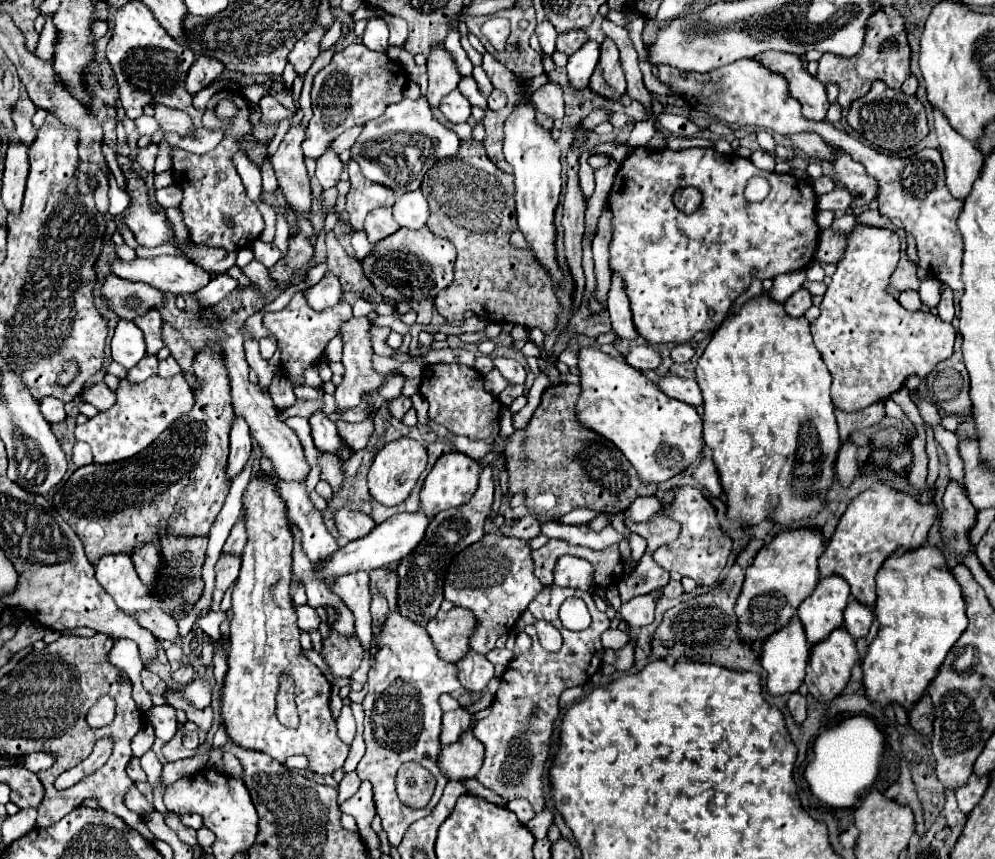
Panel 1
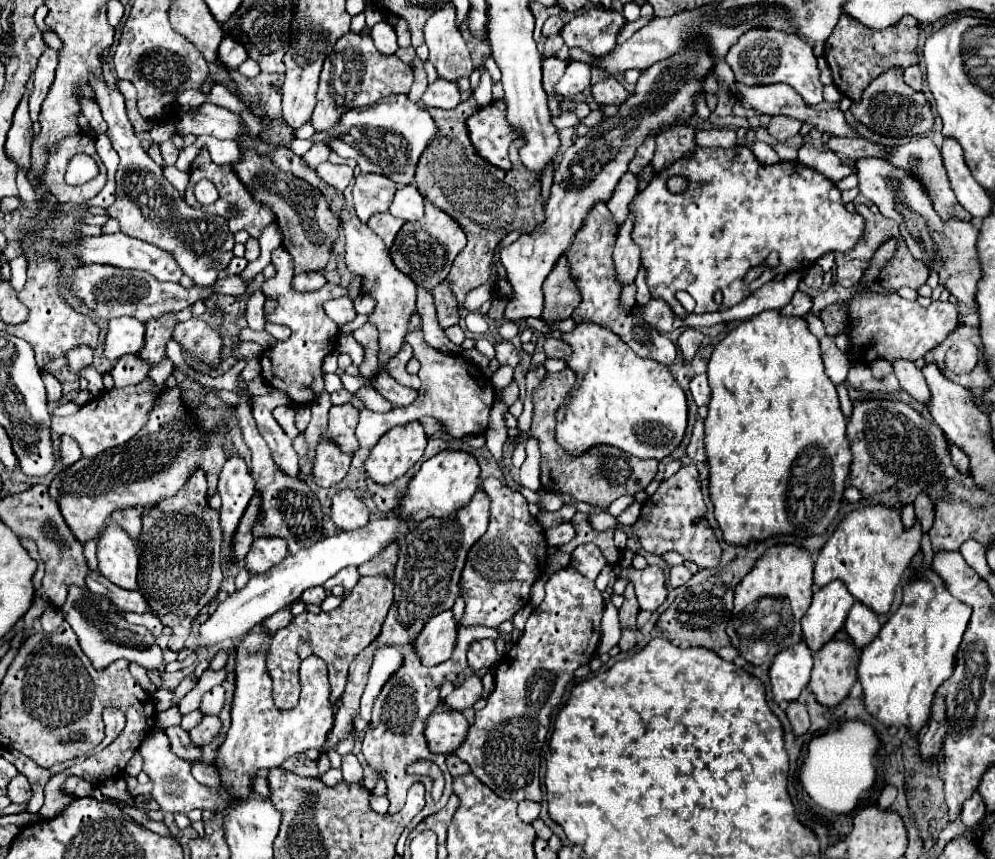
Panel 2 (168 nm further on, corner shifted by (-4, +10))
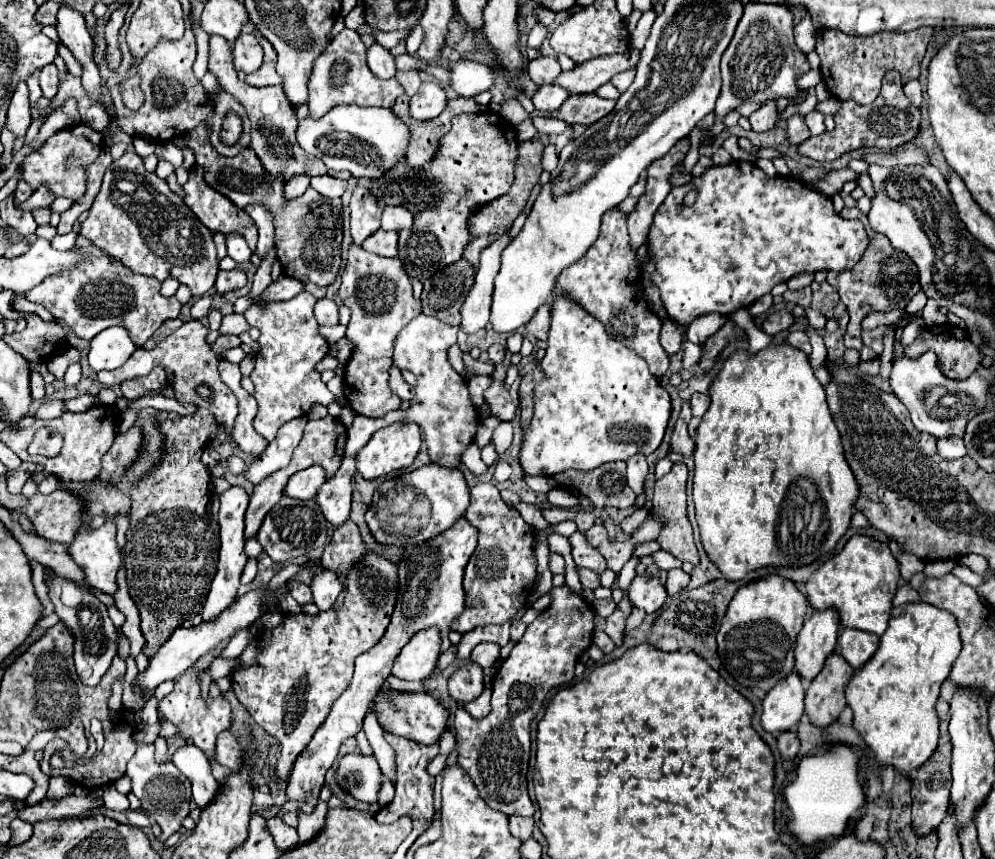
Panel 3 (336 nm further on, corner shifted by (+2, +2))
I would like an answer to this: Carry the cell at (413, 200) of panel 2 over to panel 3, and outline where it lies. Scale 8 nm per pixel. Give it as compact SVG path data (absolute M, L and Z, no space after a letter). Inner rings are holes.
M386 206L384 214L382 214L382 228L384 230L404 230L404 228L412 228L414 224L414 216L408 208L404 206Z

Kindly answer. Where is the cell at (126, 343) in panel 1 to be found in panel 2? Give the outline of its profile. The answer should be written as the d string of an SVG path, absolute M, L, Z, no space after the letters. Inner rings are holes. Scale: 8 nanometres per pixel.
M122 316L108 322L106 340L104 340L104 356L110 362L116 362L124 354L136 354L144 346L144 324Z

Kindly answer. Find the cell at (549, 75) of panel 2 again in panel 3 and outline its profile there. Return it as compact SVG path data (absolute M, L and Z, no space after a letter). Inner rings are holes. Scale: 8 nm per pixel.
M540 56L528 62L528 74L536 86L552 84L560 76L560 64L554 56Z

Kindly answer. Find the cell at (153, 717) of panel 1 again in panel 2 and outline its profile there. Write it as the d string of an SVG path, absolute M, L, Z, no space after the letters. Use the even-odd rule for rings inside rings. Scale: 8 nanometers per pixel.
M180 726L168 728L166 736L170 738L170 746L172 746L172 750L174 750L174 754L178 758L188 760L188 762L202 762L202 750L200 750L200 746L196 746L192 742L192 738L188 736L188 732L184 732Z

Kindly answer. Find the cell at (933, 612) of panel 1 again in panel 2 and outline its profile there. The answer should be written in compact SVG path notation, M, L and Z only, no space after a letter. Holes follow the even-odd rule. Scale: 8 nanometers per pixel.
M926 570L916 582L904 586L902 606L882 626L882 630L878 616L860 602L854 602L844 630L852 638L856 650L866 646L860 654L858 680L864 690L864 706L876 720L884 726L904 726L912 736L928 724L934 694L954 672L956 652L968 626L970 612L970 606L952 598L938 574L932 570ZM914 586L922 586L922 590L928 592L914 592Z

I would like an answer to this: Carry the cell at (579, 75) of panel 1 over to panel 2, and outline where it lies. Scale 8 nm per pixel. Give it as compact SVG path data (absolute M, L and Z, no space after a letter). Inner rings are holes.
M570 62L564 76L554 84L554 96L572 98L590 86L592 68L584 62Z

